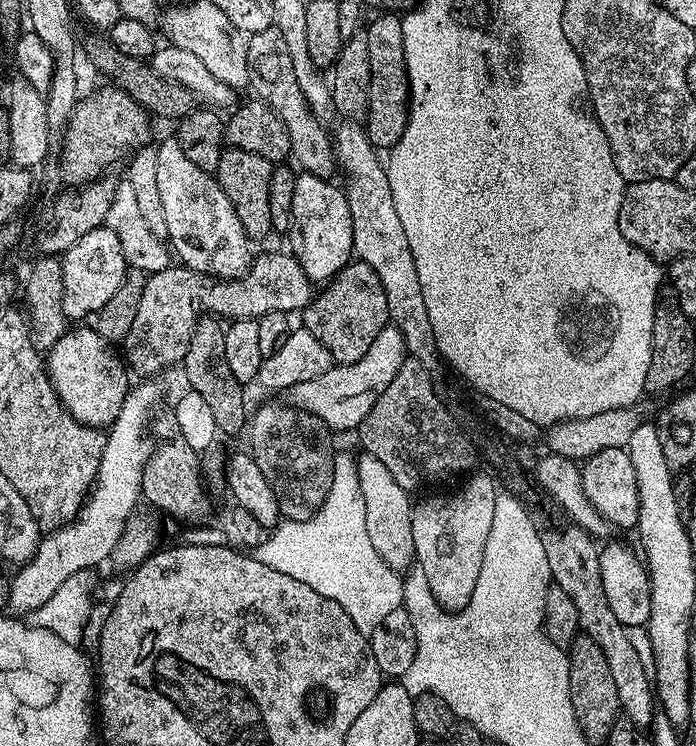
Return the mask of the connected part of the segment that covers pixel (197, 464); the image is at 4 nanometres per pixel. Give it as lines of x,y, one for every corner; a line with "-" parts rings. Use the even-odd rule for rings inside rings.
172,410
157,411
150,421
154,437
152,453
142,472
142,496
145,501
161,508
180,520
194,520
207,514
208,496
204,493
205,477
198,452
190,448
-
201,468
201,472
200,472

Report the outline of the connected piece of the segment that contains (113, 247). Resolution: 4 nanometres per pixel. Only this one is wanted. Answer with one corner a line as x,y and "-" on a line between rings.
107,226
90,230
78,242
74,242
64,251
60,260
62,266
62,308
69,321
84,322
94,310
106,306
110,298
122,286
124,275
128,273
128,259
124,256
122,242
118,242
118,234

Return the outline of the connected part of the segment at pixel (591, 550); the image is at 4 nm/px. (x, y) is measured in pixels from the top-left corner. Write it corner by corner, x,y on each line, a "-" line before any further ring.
568,522
565,525
565,528
544,528
540,533
552,571
551,583
562,589
569,596
570,602
574,602
574,610
578,610
579,631
598,642
598,646
602,646
602,654
606,654
606,663
610,665
614,687
618,690
623,719
641,730
647,729
647,724
653,723
652,708
654,712
654,684
650,679
649,669
646,664
644,669
644,664
640,661
640,652
628,637
631,636
629,629
624,628
622,622
618,622
618,618
614,618
614,613
606,602
597,541
576,524

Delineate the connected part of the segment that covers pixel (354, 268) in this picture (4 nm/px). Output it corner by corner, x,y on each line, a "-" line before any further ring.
356,258
321,288
324,289
321,292
319,289
308,307
303,309
302,327
330,350
336,364
358,362
358,358
370,350
374,338
390,324
382,282
378,282
378,274
374,274
366,262

